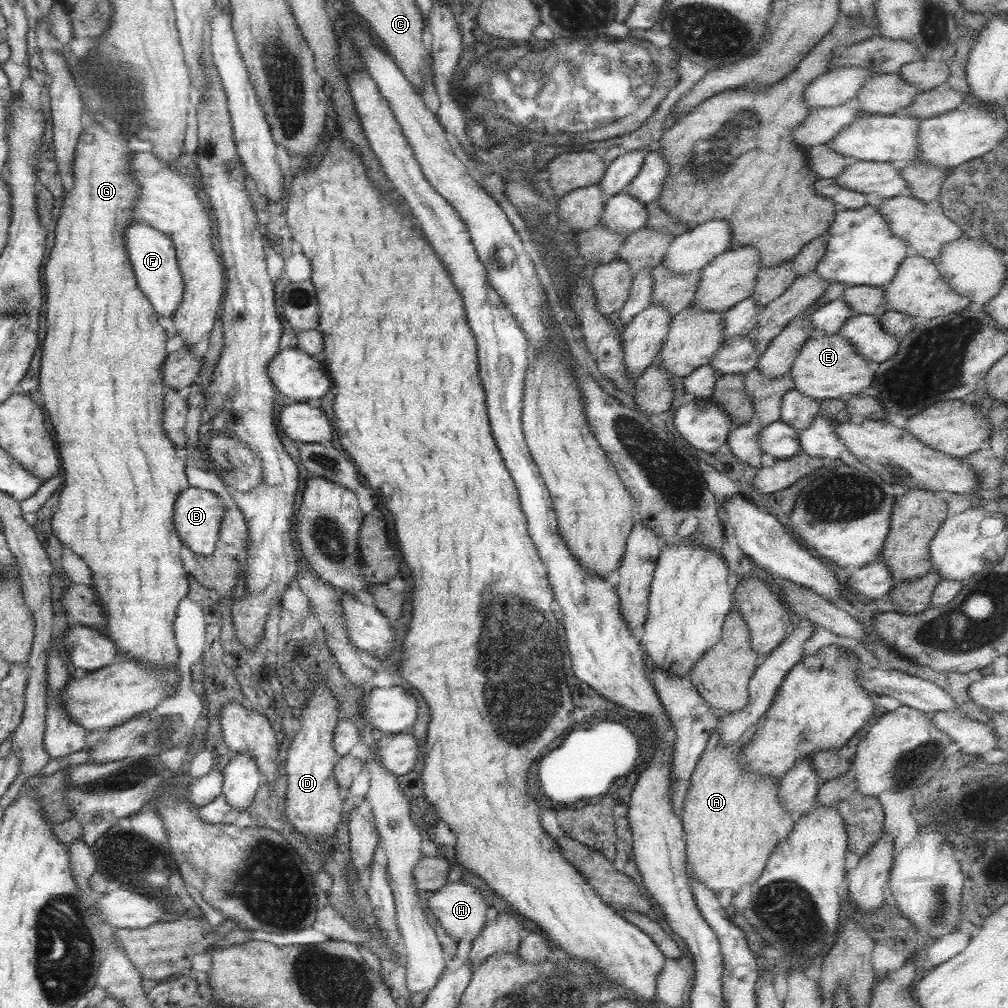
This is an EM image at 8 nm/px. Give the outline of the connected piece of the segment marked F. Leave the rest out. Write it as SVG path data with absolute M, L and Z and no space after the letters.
M133 220L123 232L123 243L125 243L127 259L131 263L131 269L140 292L147 298L156 314L171 319L179 307L184 290L175 258L176 250L173 248L171 240L162 232Z

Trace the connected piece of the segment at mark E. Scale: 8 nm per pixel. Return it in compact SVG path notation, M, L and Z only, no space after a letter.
M837 335L813 336L802 345L788 370L793 389L817 400L847 398L861 393L873 382L873 365L867 362L851 345L849 340Z

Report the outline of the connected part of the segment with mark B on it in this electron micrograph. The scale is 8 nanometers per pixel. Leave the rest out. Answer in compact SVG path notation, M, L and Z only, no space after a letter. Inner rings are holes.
M187 487L182 490L173 504L173 528L189 551L201 556L209 556L216 546L217 532L221 524L221 516L225 514L226 505L211 490Z

